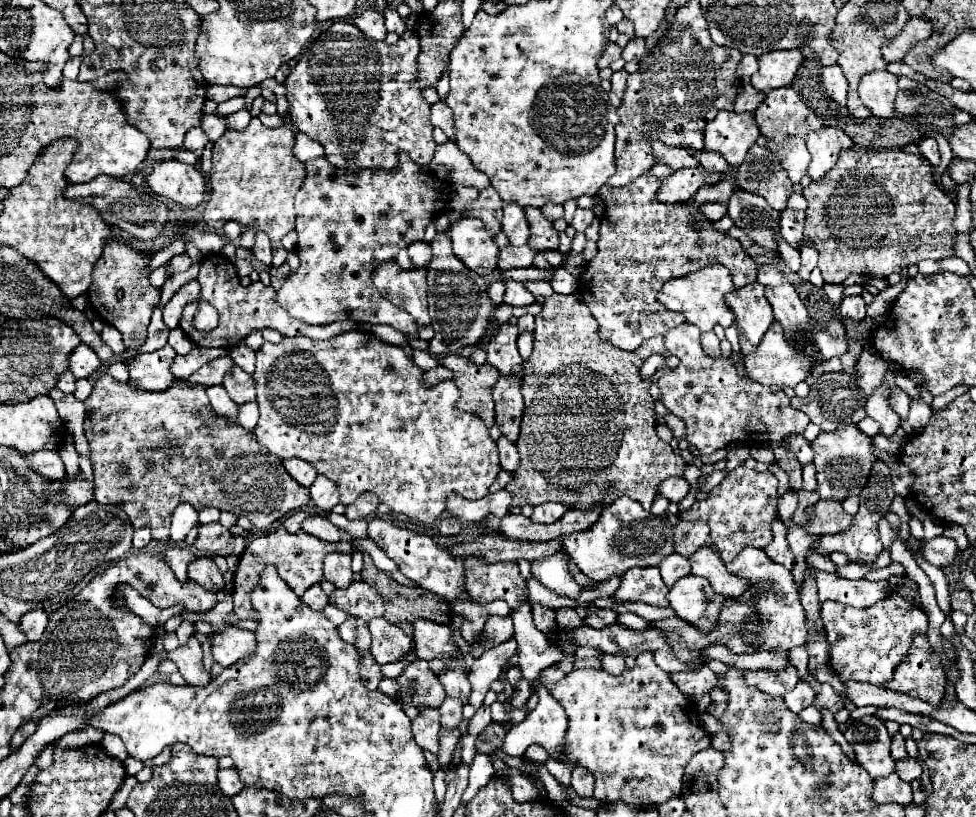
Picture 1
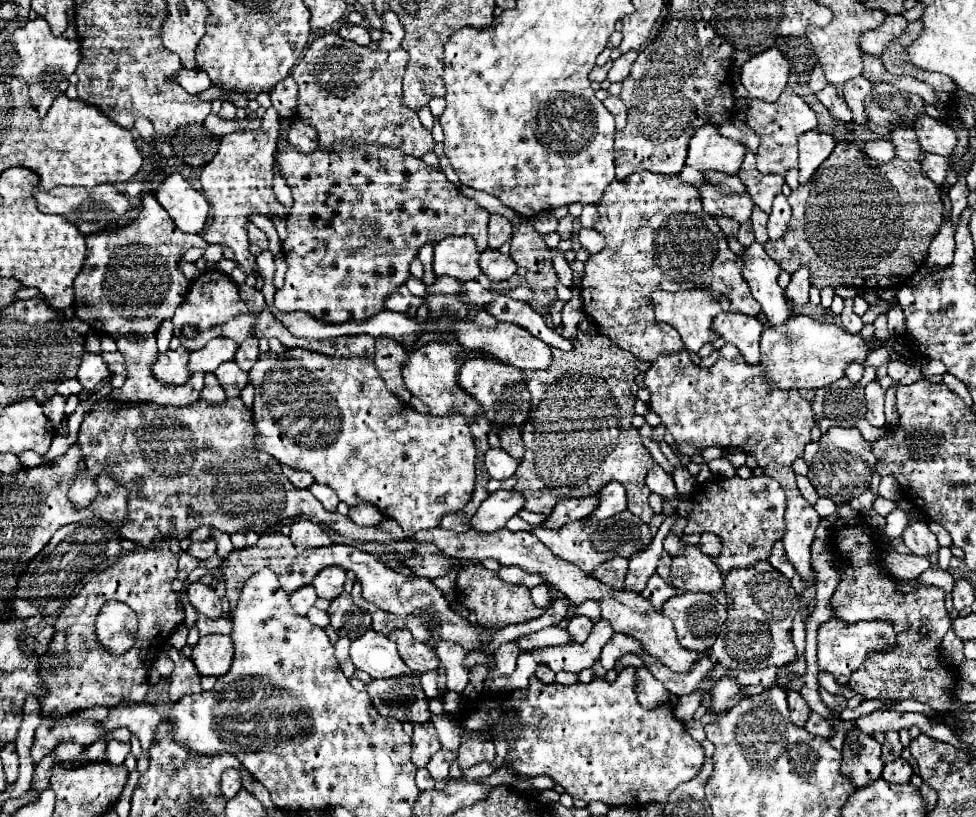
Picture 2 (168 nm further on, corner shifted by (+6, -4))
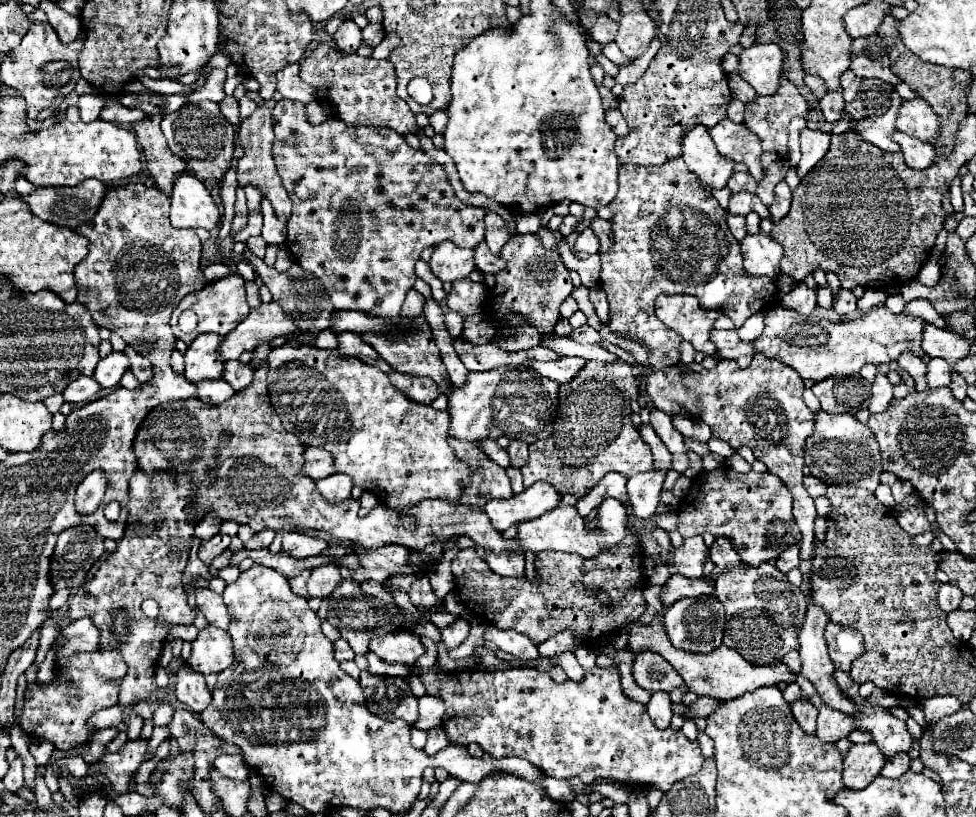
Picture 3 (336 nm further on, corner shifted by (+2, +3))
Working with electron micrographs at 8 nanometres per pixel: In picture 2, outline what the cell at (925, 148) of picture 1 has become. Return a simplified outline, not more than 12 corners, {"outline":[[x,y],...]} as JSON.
{"outline":[[899,126],[889,138],[899,158],[923,160],[911,128]]}

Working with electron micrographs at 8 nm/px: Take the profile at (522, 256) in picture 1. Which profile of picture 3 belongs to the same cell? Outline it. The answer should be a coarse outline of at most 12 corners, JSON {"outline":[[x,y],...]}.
{"outline":[[487,243],[475,247],[475,267],[481,273],[497,275],[505,261],[487,249]]}

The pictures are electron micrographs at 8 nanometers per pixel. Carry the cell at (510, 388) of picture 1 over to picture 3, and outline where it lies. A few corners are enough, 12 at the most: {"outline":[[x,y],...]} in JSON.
{"outline":[[511,441],[507,447],[511,467],[527,461],[527,443]]}

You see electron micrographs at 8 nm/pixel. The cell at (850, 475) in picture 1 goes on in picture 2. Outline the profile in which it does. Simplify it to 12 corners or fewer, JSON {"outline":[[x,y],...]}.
{"outline":[[829,428],[805,448],[817,494],[845,504],[877,464],[857,428]]}

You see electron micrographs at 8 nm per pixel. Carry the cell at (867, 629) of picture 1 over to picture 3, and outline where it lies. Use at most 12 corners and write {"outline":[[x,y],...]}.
{"outline":[[827,623],[825,641],[835,669],[849,671],[863,655],[863,635]]}

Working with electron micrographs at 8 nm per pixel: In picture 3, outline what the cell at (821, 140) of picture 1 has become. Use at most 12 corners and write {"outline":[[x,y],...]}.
{"outline":[[801,129],[803,179],[829,151],[831,135]]}

